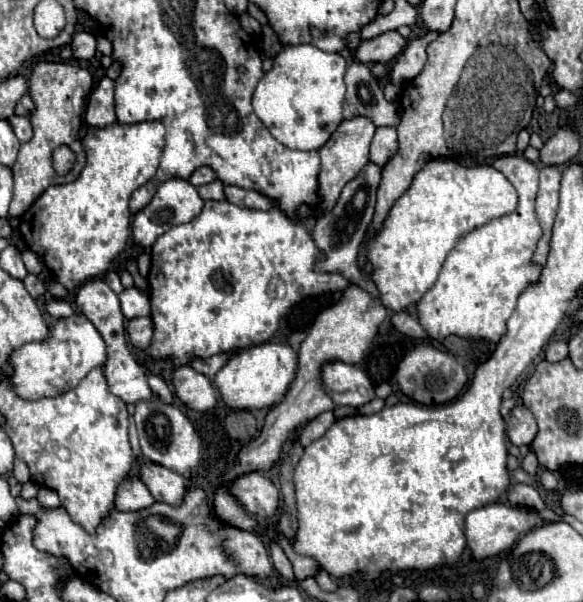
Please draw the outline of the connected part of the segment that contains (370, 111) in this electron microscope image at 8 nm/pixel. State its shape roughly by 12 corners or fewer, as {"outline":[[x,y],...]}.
{"outline":[[353,62],[345,72],[343,118],[367,116],[375,126],[397,126],[371,68]]}

